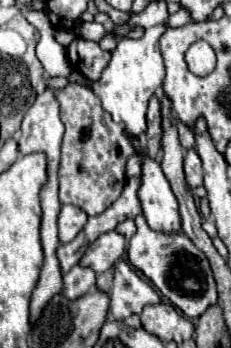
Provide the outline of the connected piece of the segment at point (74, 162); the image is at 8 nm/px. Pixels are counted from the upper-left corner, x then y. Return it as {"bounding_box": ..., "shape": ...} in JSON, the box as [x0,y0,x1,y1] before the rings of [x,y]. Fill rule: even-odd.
{"bounding_box":[56,82,134,216],"shape":[[[68,82],[68,86],[56,98],[60,102],[60,120],[66,128],[58,166],[60,202],[74,204],[88,216],[96,216],[104,212],[116,200],[116,196],[120,196],[126,184],[124,164],[134,154],[132,144],[128,144],[122,126],[116,124],[108,112],[104,112],[100,98],[94,96],[90,88]]]}

